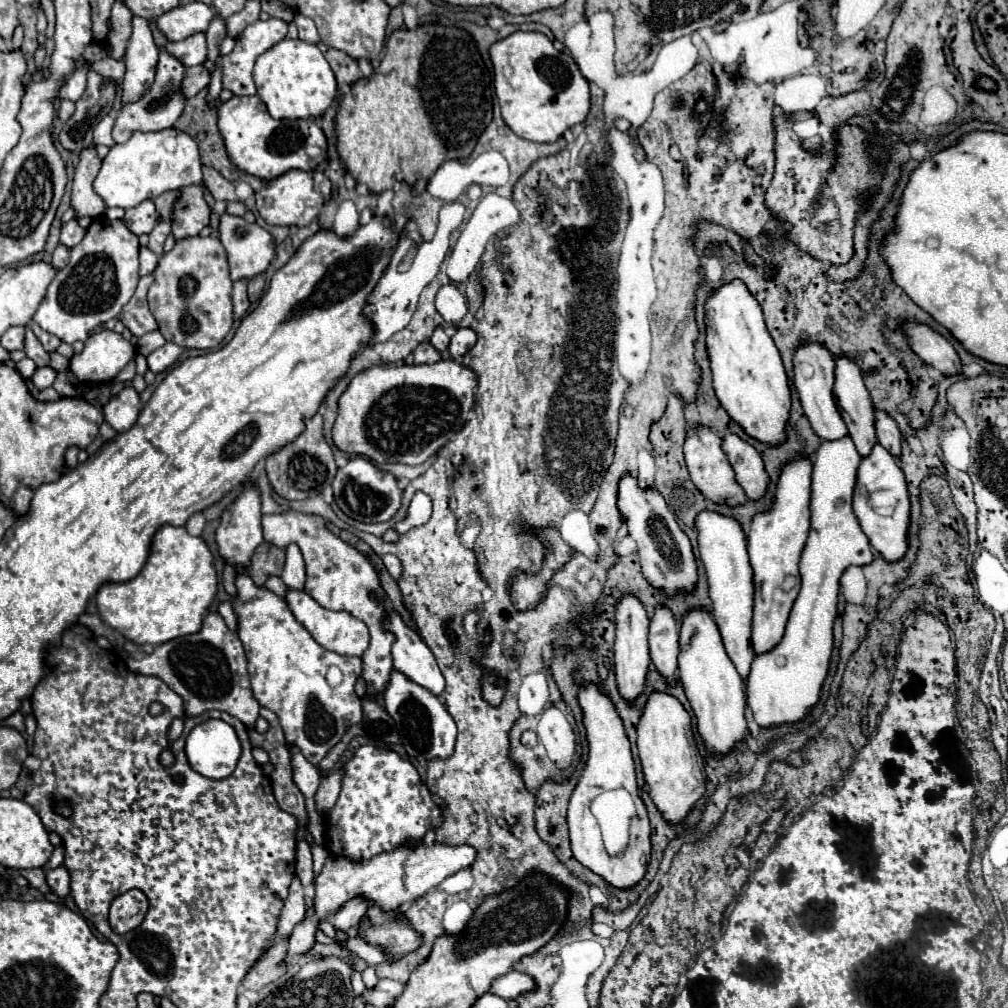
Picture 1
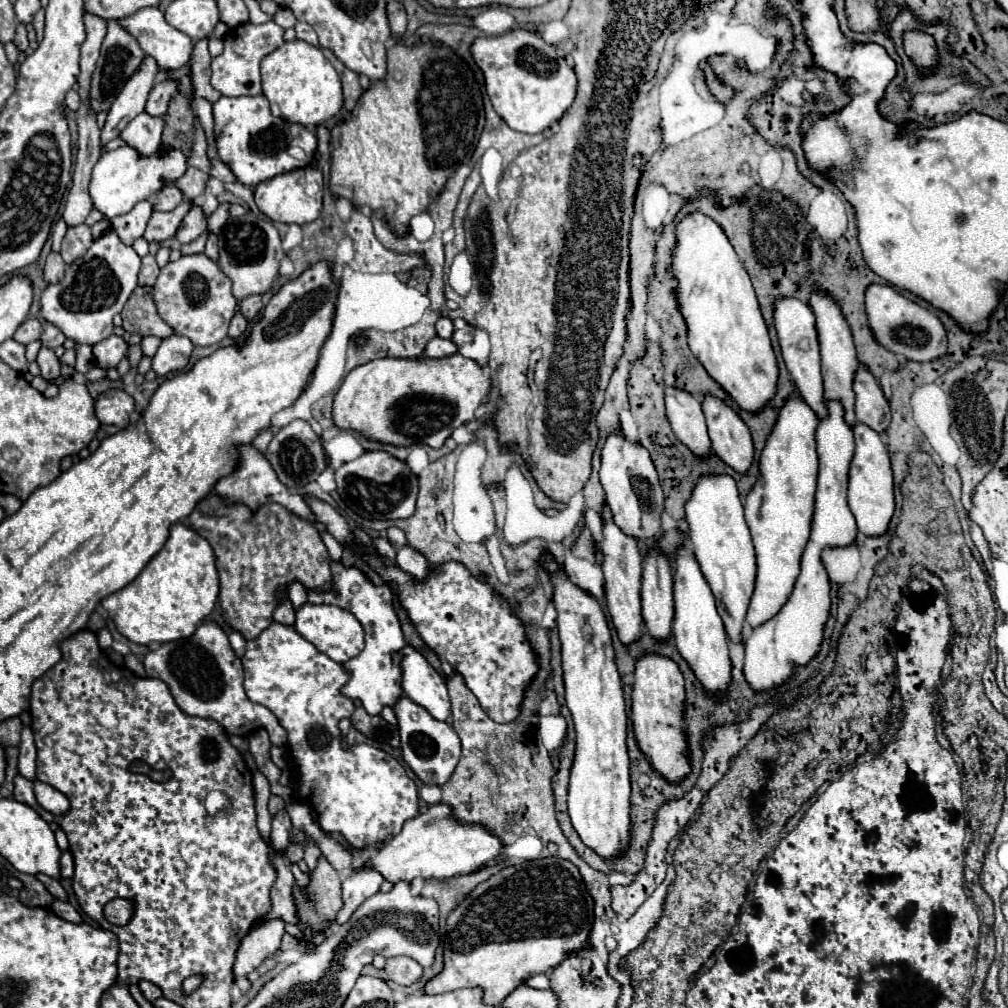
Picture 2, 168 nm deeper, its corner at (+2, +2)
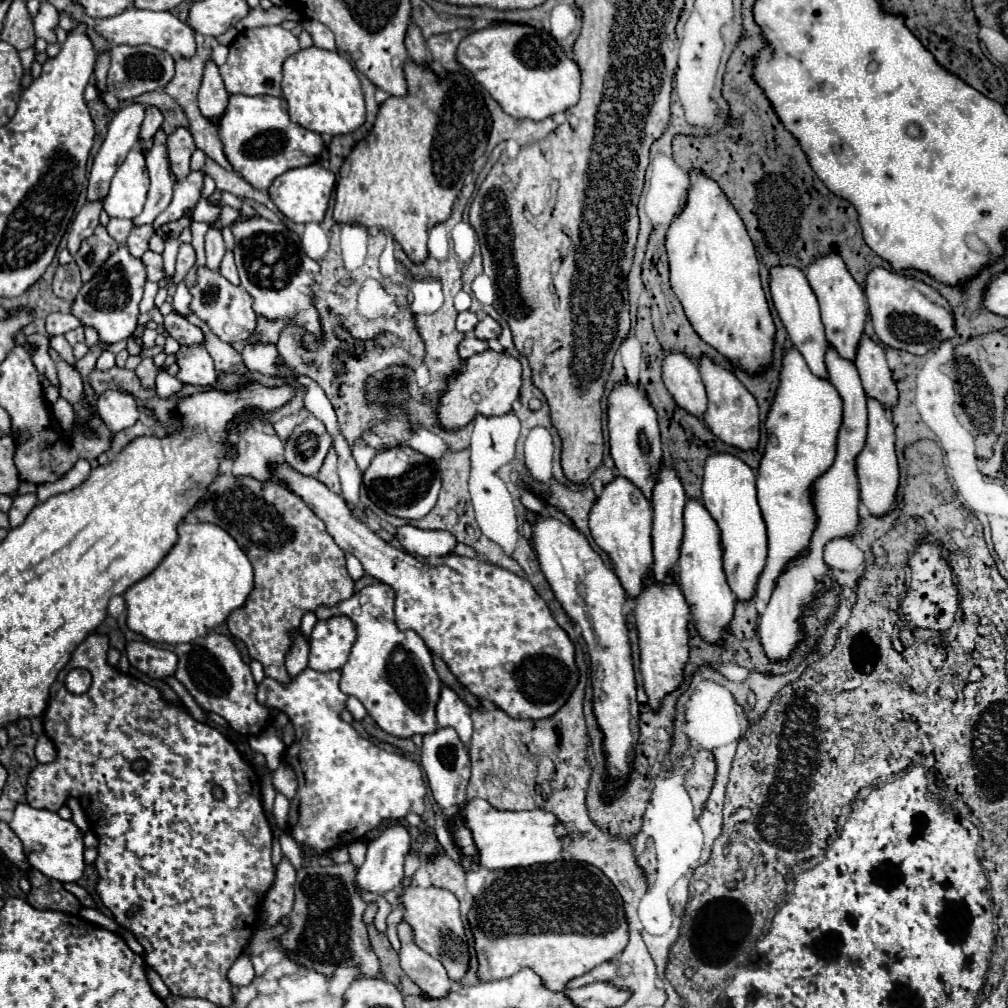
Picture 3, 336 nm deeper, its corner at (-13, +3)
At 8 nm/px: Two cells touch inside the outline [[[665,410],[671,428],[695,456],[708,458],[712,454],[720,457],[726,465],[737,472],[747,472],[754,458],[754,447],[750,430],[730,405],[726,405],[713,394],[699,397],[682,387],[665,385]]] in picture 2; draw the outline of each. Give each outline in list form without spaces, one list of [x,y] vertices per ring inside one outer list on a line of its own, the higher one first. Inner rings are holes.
[[[665,385],[665,410],[671,428],[695,456],[708,458],[712,452],[711,440],[703,414],[702,400],[682,387]]]
[[[713,394],[701,397],[712,452],[737,472],[747,472],[754,458],[750,430],[730,405]]]

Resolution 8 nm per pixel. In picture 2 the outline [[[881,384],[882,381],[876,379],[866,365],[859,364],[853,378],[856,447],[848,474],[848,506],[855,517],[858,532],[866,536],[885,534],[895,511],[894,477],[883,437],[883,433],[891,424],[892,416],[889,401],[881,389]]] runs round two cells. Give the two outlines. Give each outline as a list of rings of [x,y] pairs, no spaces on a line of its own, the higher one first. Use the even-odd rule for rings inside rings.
[[[859,364],[853,378],[856,422],[883,434],[891,424],[892,416],[889,401],[881,389],[881,384],[882,381],[876,379],[866,365]]]
[[[856,422],[855,451],[848,474],[848,506],[855,517],[857,530],[866,536],[885,534],[895,511],[894,477],[883,434]]]

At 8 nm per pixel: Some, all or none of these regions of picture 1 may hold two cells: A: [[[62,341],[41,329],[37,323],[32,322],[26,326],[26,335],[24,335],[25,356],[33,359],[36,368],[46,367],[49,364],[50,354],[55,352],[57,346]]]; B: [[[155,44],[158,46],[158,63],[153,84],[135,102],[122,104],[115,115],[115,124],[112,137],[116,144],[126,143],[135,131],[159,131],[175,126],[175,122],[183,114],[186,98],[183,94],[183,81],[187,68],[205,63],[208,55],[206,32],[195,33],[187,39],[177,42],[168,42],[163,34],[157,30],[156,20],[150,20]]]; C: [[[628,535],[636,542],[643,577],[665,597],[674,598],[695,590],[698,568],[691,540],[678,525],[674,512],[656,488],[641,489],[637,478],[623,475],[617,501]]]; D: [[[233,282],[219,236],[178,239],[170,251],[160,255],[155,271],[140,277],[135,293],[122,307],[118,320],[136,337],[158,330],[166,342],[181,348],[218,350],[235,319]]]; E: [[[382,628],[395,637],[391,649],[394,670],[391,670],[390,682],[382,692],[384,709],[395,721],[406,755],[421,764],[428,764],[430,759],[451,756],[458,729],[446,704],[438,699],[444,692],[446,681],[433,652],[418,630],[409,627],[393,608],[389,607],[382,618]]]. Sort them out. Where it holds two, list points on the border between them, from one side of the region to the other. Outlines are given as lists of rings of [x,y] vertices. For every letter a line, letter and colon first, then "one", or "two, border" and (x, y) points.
A: two, border (29, 324), (28, 326), (34, 336), (49, 354)
B: two, border (158, 46), (164, 46), (186, 68)
C: one
D: two, border (152, 274), (152, 280), (148, 286), (145, 298), (158, 329)
E: two, border (394, 670), (400, 670), (412, 681), (437, 696)

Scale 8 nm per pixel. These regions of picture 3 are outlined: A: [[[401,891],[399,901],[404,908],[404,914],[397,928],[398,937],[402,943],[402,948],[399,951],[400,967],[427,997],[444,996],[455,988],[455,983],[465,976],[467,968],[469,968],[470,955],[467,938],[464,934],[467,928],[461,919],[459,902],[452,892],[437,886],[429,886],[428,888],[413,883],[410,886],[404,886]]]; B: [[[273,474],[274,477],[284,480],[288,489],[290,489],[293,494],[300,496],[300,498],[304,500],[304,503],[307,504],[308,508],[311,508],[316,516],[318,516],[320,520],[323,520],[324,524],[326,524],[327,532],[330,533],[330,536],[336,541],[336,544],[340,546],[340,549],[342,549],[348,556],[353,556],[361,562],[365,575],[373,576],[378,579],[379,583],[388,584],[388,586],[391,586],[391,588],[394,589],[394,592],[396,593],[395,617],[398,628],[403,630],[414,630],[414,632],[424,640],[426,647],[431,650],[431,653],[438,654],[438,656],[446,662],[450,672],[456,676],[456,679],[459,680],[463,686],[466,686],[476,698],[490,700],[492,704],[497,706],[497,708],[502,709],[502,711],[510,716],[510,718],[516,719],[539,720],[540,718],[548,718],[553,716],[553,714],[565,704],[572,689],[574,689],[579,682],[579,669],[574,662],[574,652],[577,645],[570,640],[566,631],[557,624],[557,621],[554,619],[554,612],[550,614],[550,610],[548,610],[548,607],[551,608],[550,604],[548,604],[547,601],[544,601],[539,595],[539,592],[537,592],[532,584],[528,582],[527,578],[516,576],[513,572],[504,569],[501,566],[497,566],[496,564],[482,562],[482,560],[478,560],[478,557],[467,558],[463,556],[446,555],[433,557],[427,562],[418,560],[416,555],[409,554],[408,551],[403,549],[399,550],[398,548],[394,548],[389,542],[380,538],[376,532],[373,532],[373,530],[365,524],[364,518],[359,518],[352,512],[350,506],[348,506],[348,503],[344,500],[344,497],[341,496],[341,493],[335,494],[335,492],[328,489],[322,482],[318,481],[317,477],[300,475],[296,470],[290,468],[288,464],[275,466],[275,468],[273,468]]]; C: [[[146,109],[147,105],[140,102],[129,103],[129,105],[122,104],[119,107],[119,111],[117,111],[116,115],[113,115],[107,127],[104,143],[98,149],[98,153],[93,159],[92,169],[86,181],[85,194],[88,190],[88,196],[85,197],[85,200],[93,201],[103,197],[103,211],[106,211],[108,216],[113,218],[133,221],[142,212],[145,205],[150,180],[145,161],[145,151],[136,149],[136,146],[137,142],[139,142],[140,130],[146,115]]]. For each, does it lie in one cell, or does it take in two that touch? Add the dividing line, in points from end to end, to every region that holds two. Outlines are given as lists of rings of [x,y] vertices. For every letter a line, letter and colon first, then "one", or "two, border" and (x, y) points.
A: two, border (402, 921), (411, 931), (411, 940), (435, 957), (455, 982)
B: one
C: two, border (135, 147), (124, 157), (113, 173), (104, 198)

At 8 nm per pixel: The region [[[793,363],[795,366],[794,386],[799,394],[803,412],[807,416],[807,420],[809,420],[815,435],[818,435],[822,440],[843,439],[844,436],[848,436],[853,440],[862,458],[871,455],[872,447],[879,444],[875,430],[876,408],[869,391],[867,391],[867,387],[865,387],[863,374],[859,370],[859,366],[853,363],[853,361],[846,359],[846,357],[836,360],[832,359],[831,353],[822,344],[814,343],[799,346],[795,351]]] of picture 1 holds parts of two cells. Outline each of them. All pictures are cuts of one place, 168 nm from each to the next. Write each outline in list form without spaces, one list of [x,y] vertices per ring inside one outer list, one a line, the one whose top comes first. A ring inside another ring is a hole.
[[[808,343],[799,346],[793,357],[794,386],[799,394],[803,412],[811,425],[812,431],[822,440],[843,439],[848,436],[847,425],[836,406],[835,386],[835,360],[831,353],[822,344]]]
[[[846,357],[835,360],[834,394],[837,409],[839,409],[841,417],[843,417],[843,422],[847,425],[848,437],[853,440],[862,458],[871,455],[872,447],[879,444],[875,430],[876,408],[869,391],[867,391],[867,387],[865,387],[863,374],[859,370],[859,366],[853,361],[846,359]]]

